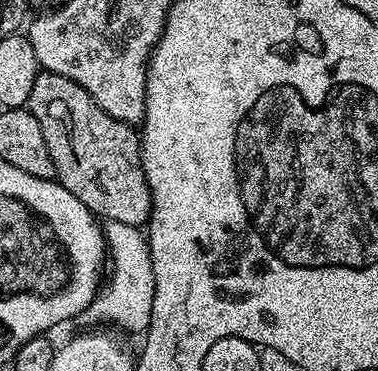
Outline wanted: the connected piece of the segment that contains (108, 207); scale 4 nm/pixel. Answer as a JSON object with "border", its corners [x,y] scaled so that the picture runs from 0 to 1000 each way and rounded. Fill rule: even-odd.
{"border":[[[111,189],[98,197],[77,270],[90,296],[119,294],[114,377],[124,383],[124,407],[135,407],[135,429],[146,439],[148,485],[177,504],[177,515],[188,515],[188,526],[198,526],[198,536],[209,536],[209,547],[220,547],[220,558],[238,563],[246,582],[270,598],[302,593],[365,612],[392,609],[405,539],[378,461],[365,350],[331,326],[283,310],[283,299],[272,299],[272,288],[262,288],[262,278],[251,278],[251,267],[241,267],[241,256],[220,245],[220,235],[209,235],[209,224],[140,194]]]}

